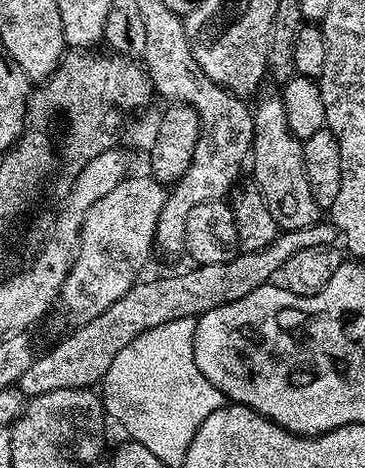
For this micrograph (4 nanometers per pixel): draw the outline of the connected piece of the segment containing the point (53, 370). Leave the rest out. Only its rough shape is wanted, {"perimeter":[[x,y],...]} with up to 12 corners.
{"perimeter":[[329,219],[225,263],[140,280],[21,378],[30,399],[102,382],[117,351],[268,284]]}

